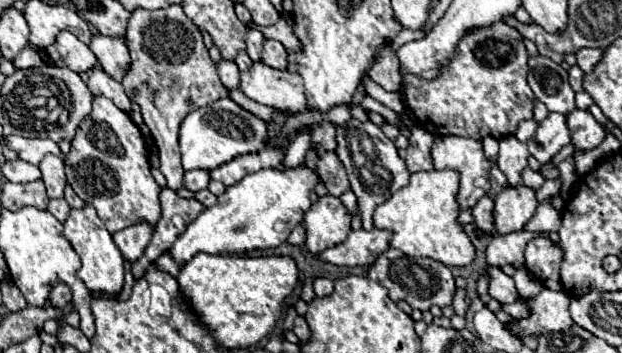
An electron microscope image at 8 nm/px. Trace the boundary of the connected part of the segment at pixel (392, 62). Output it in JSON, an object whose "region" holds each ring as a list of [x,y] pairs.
{"region":[[[385,43],[381,47],[379,59],[369,69],[369,75],[385,91],[397,91],[399,89],[399,59],[395,57],[393,47],[389,43]]]}

